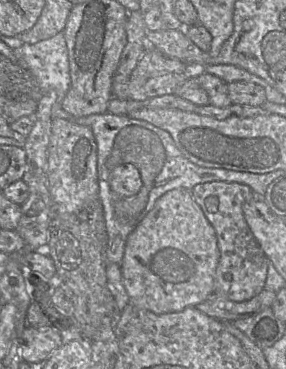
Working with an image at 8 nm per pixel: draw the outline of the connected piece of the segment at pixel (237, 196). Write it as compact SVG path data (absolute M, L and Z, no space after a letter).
M224 181L198 184L191 192L195 202L213 226L217 237L220 257L215 273L213 295L234 302L250 300L264 289L270 261L244 218L243 205L261 197L257 197L245 184Z

